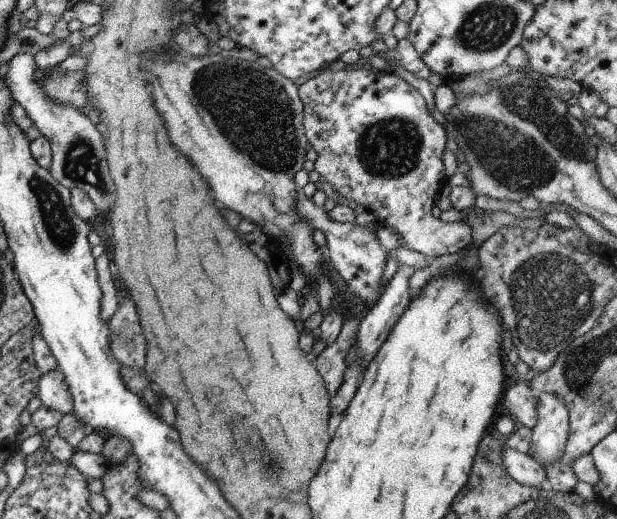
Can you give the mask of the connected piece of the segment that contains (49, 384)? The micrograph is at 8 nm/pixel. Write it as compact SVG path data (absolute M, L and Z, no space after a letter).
M56 369L41 374L37 383L37 397L41 405L60 412L62 415L72 414L73 401L64 375Z

